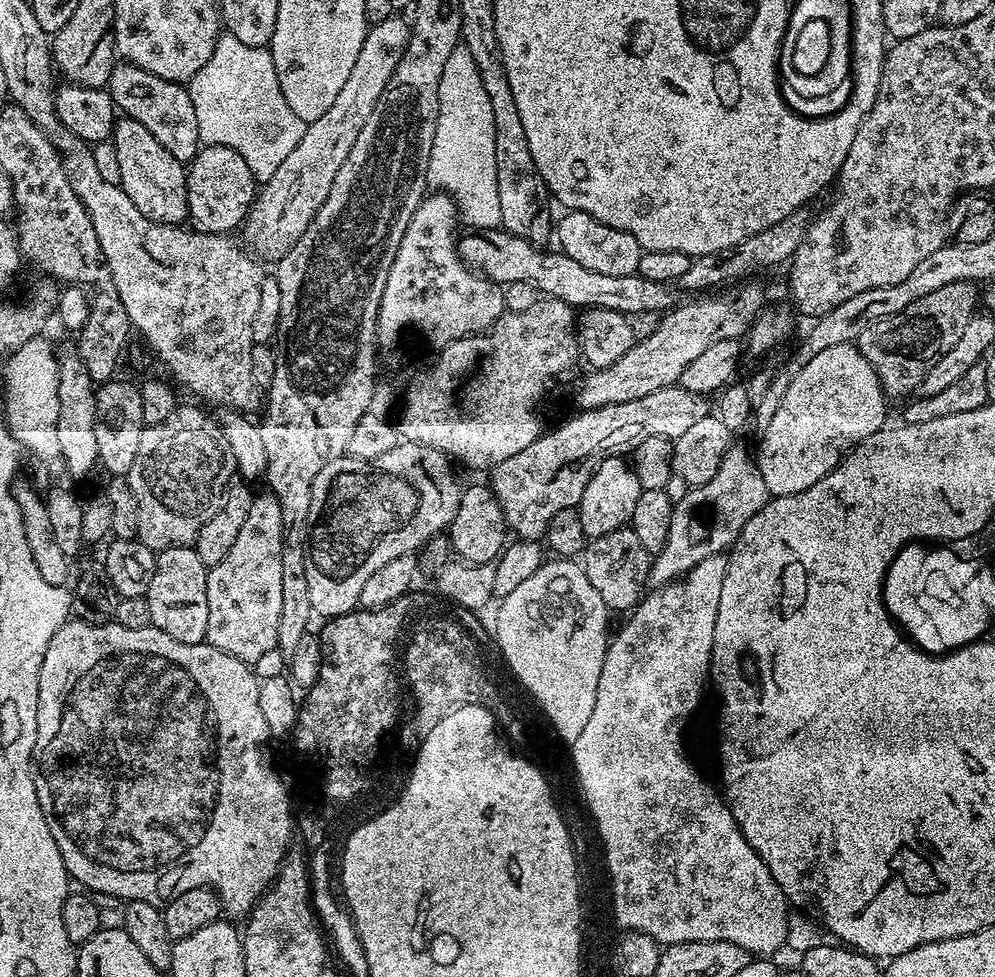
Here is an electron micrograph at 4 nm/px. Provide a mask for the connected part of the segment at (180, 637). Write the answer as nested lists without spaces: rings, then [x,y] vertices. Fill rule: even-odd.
[[[165,547],[157,555],[154,578],[150,578],[150,590],[146,597],[151,627],[170,634],[170,638],[178,642],[205,643],[208,639],[206,622],[210,618],[210,606],[206,606],[208,570],[209,565],[198,558],[195,547]]]

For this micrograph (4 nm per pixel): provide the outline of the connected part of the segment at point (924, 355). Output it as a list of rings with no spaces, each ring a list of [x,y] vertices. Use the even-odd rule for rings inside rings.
[[[963,280],[950,286],[942,286],[942,290],[934,290],[934,294],[926,294],[926,298],[918,298],[906,310],[893,316],[881,316],[872,320],[855,337],[854,343],[861,354],[874,366],[878,378],[882,382],[885,393],[889,397],[904,396],[915,393],[916,387],[926,378],[926,374],[946,350],[954,350],[954,346],[962,338],[962,329],[978,308],[978,288],[975,283]]]

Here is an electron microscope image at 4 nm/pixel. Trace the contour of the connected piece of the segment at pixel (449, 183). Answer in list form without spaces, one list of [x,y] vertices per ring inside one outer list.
[[[456,55],[453,59],[446,62],[446,66],[442,72],[439,86],[440,110],[436,118],[436,134],[432,149],[430,150],[430,158],[428,159],[428,178],[427,183],[432,184],[433,189],[439,190],[441,193],[451,196],[452,201],[456,203],[459,215],[476,230],[496,230],[501,227],[500,207],[498,206],[498,186],[496,185],[496,171],[494,170],[494,110],[490,110],[490,98],[486,98],[486,90],[482,86],[482,74],[478,74],[478,68],[474,64],[474,60],[466,55]]]

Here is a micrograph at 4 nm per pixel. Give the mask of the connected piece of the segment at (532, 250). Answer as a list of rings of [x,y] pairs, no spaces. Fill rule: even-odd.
[[[472,230],[469,233],[469,236],[459,237],[460,257],[473,272],[478,272],[487,280],[493,280],[501,286],[512,282],[529,281],[545,297],[566,302],[572,305],[573,309],[605,308],[622,312],[629,318],[636,318],[639,312],[663,314],[678,304],[678,298],[671,292],[668,284],[659,284],[638,274],[635,276],[594,274],[594,270],[586,270],[586,266],[574,262],[574,258],[570,258],[565,252],[559,250],[544,252],[548,250],[518,238],[513,232],[496,230],[488,235]]]

